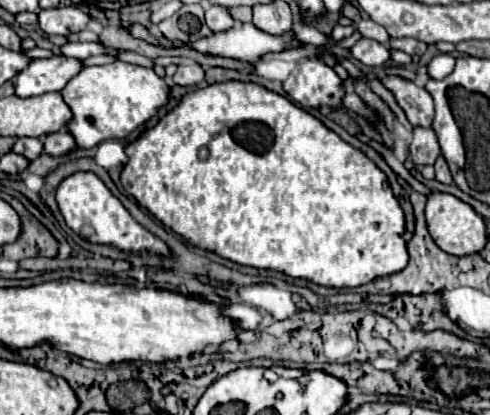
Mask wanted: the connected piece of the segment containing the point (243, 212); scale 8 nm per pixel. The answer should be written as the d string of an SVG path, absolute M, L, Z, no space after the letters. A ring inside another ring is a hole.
M223 82L223 84L213 84L213 86L187 94L183 102L169 116L165 116L157 126L153 126L151 130L141 134L135 142L131 142L125 148L125 152L129 156L129 162L121 172L121 184L125 192L131 194L139 202L139 206L147 208L157 220L161 220L167 228L171 228L181 238L189 240L193 246L215 252L235 264L251 266L259 270L277 270L291 278L303 278L303 280L309 280L313 284L321 284L327 288L355 288L355 286L373 282L375 278L395 274L403 270L409 262L407 244L403 238L405 234L403 210L389 188L387 176L361 150L343 142L335 132L325 128L315 116L295 106L285 96L279 96L259 84ZM201 146L209 148L207 160L197 158L197 152Z

